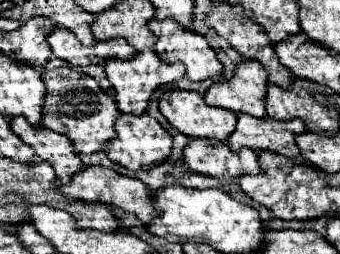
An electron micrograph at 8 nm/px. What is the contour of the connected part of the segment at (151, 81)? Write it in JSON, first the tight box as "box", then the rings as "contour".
{"box":[104,51,184,115],"contour":[[[140,51],[136,53],[132,59],[106,59],[104,61],[104,71],[106,71],[106,77],[108,81],[112,83],[114,91],[116,91],[116,105],[122,113],[134,113],[134,115],[140,115],[146,111],[148,107],[148,101],[152,97],[152,93],[160,87],[160,85],[166,85],[166,83],[172,83],[172,81],[178,81],[180,77],[184,77],[184,65],[182,63],[174,63],[174,65],[168,65],[168,63],[162,63],[158,59],[158,55],[154,51]]]}

